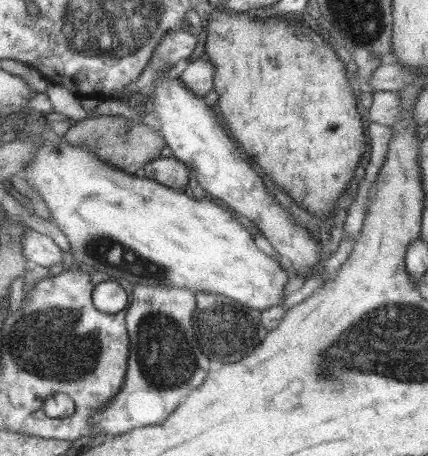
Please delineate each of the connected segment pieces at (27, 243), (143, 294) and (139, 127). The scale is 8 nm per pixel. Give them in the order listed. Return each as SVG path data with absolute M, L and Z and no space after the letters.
M31 229L23 233L21 252L32 266L37 264L37 266L50 268L53 264L62 261L62 250L55 244L55 241L49 236L39 234L39 232Z
M133 286L132 301L124 316L129 339L124 381L111 400L91 412L92 432L88 439L101 434L113 438L134 428L161 424L179 401L203 382L209 356L202 352L195 340L191 324L195 303L194 293L187 288Z
M89 116L87 119L75 122L62 136L70 145L83 147L102 162L132 175L140 173L145 163L159 158L161 148L166 145L158 131L141 121L131 121L121 116Z

